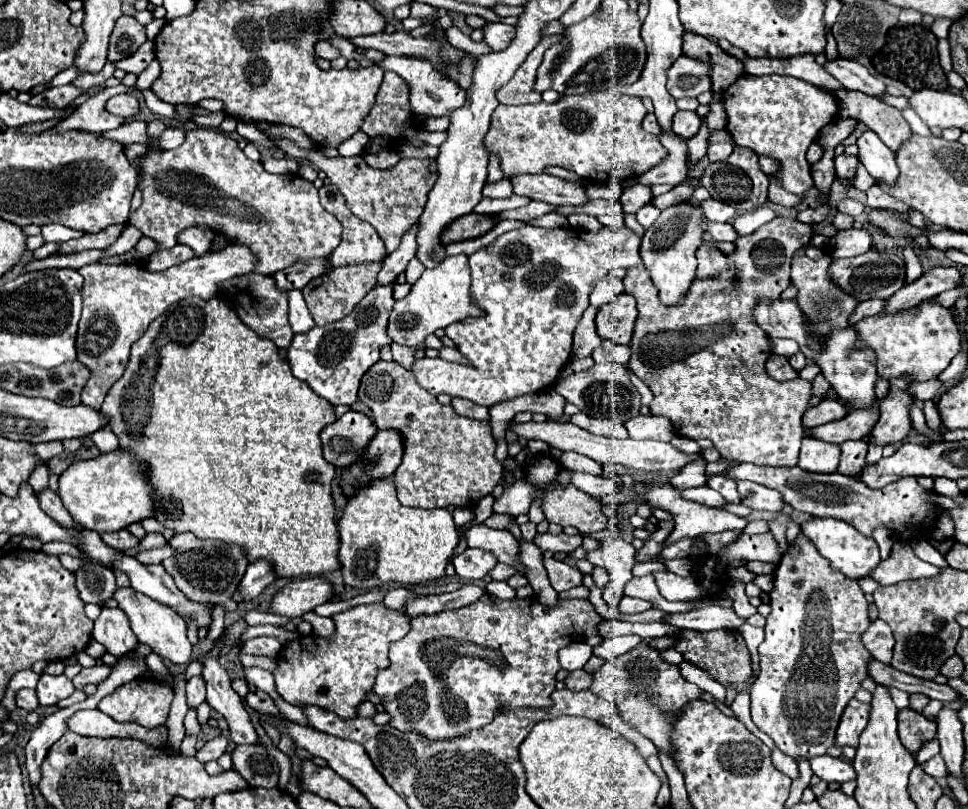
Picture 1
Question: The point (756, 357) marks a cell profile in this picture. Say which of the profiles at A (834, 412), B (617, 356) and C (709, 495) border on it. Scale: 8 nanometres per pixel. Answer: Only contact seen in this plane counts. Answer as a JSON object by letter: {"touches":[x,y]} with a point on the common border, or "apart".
{"A":{"touches":[802,417]},"B":{"touches":[630,354]},"C":"apart"}

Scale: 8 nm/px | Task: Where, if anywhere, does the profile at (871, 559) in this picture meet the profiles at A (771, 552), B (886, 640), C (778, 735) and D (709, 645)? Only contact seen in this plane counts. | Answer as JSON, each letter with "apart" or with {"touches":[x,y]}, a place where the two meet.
{"A":"apart","B":"apart","C":{"touches":[827,558]},"D":"apart"}

